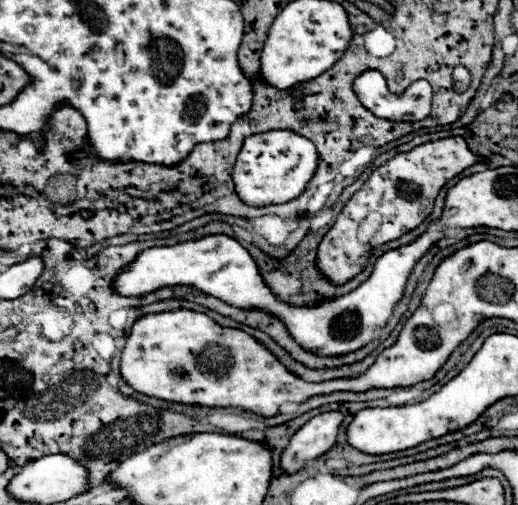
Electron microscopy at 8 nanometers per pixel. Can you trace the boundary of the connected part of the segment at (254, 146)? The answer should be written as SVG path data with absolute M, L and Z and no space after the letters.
M269 130L263 134L249 136L237 156L233 182L239 198L251 206L281 204L297 198L315 174L317 150L311 140L291 130Z

